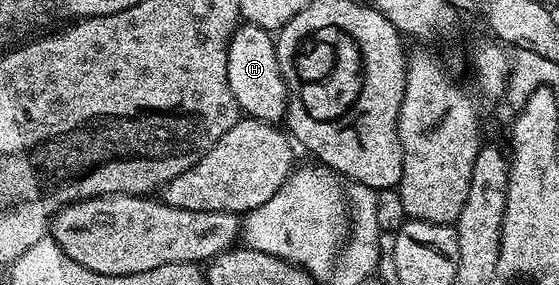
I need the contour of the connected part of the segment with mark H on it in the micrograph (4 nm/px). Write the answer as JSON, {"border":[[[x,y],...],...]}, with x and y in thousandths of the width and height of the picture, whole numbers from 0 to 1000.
{"border":[[[436,77],[422,95],[406,175],[406,253],[410,312],[417,312],[417,340],[436,407],[487,439],[497,435],[512,407],[513,302],[496,214],[487,112],[462,95],[458,81]]]}

